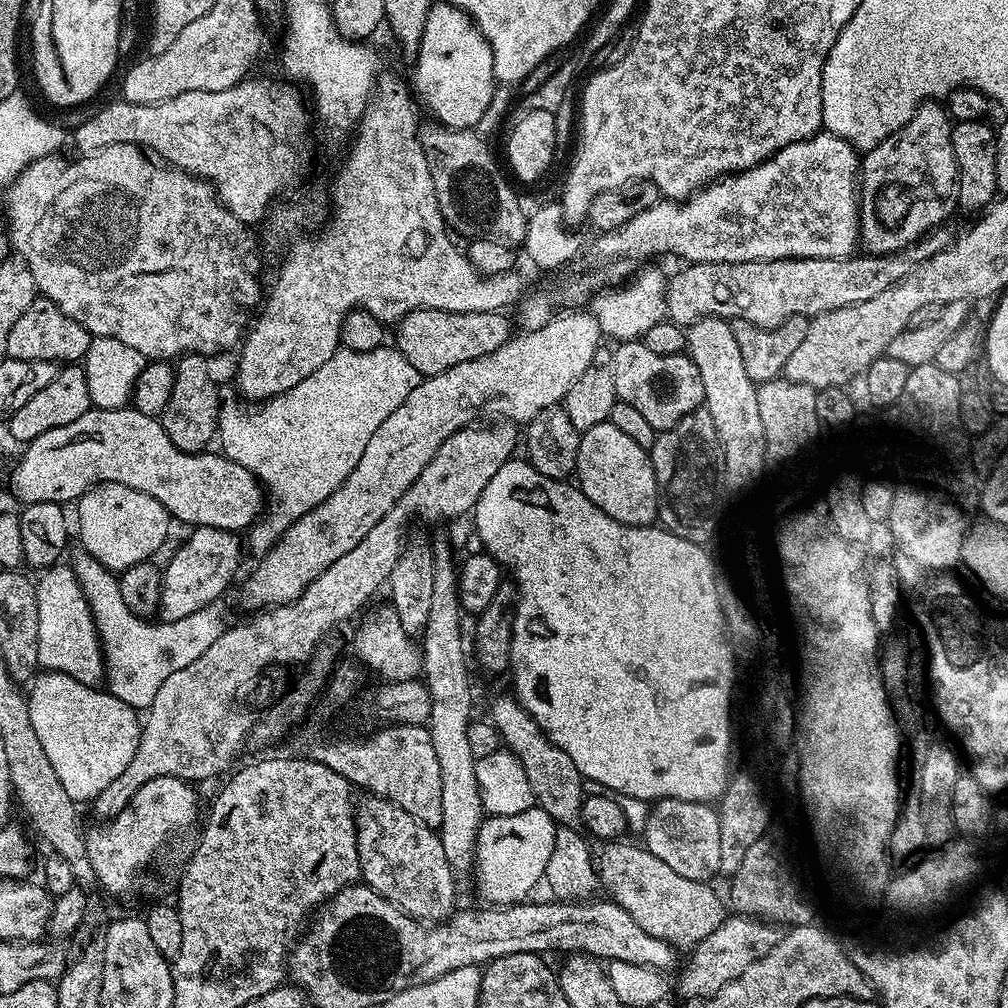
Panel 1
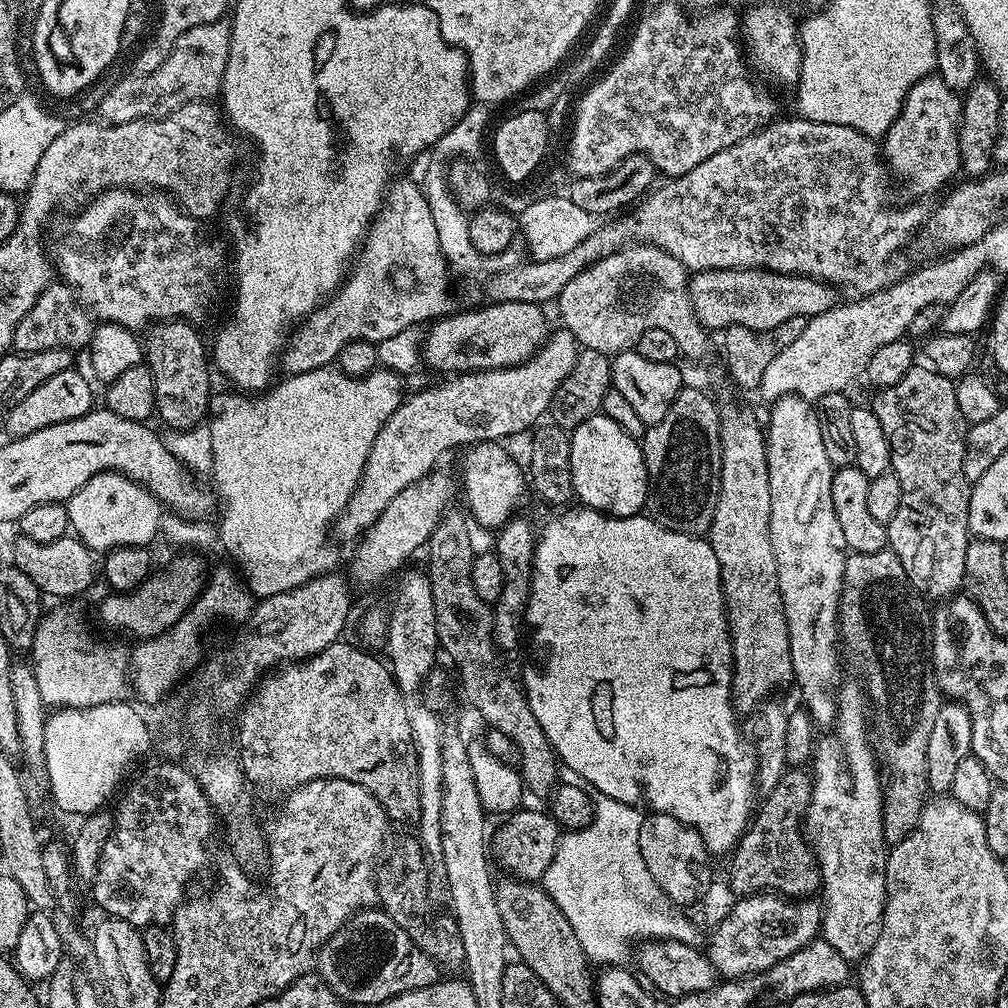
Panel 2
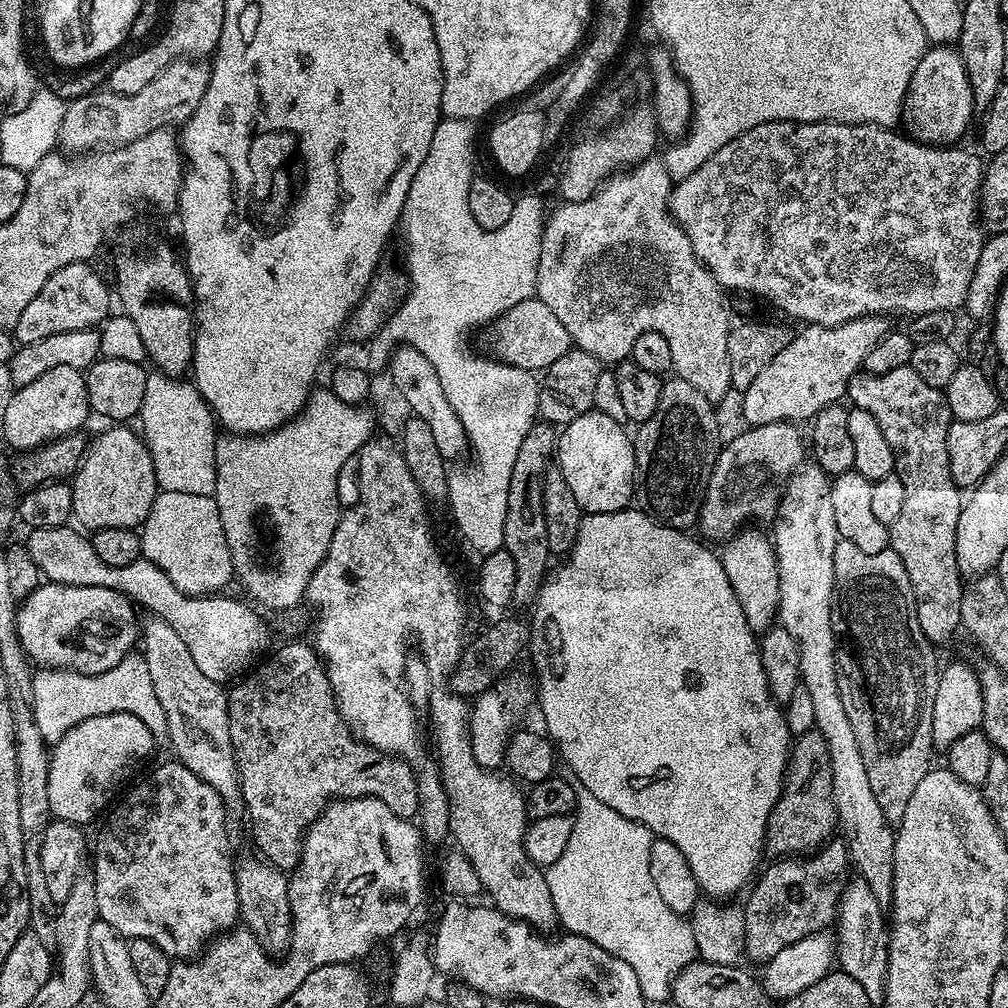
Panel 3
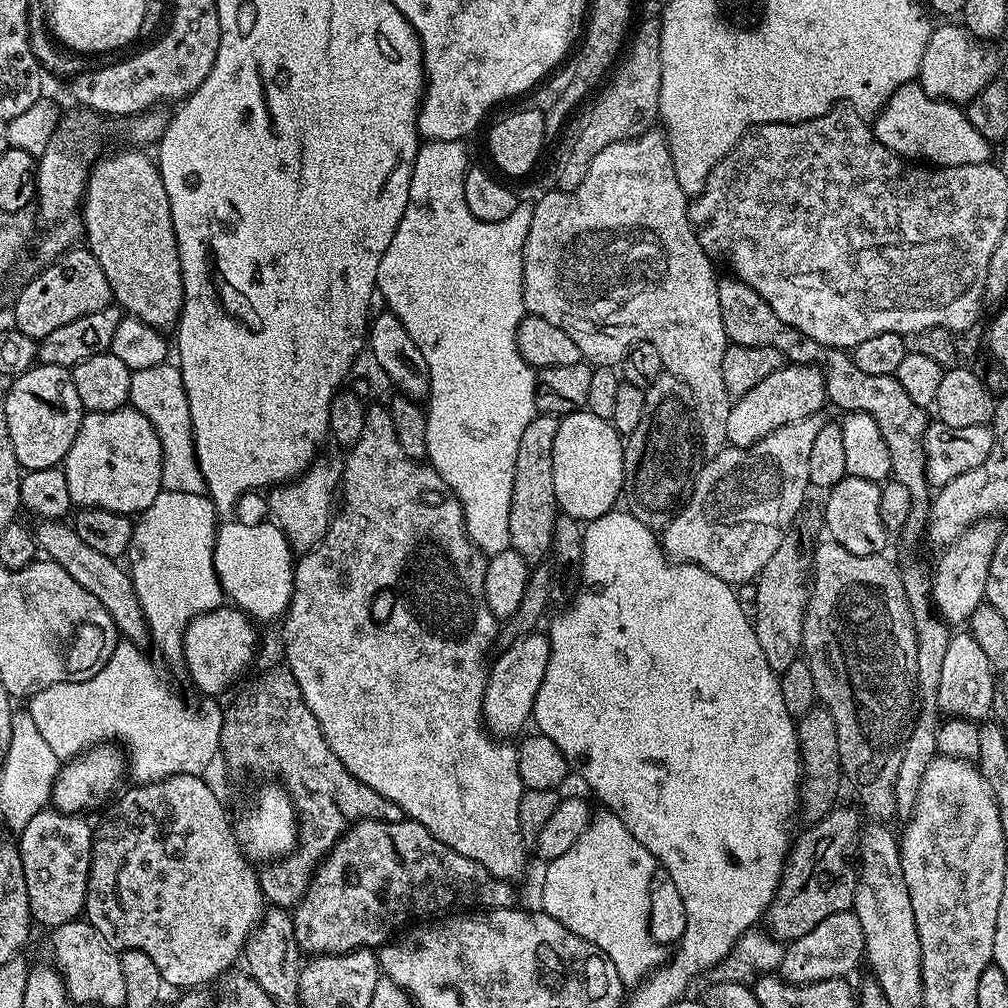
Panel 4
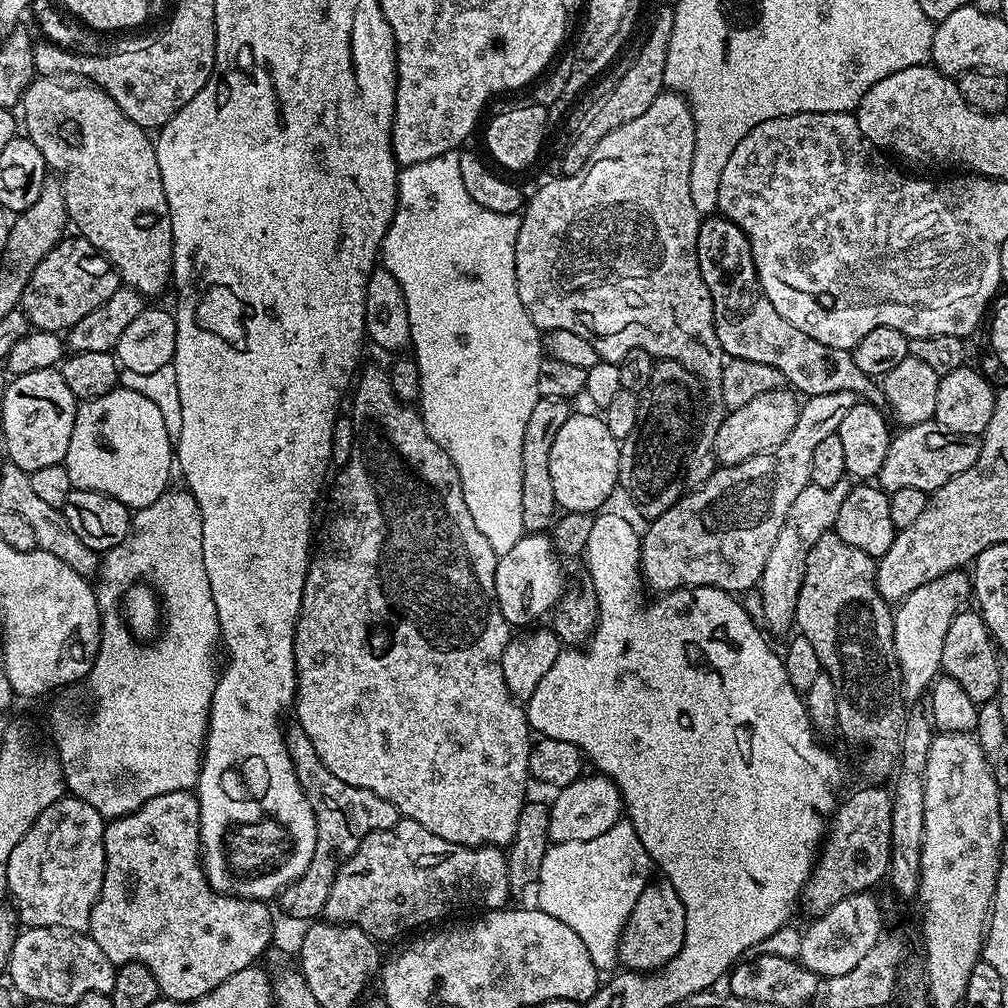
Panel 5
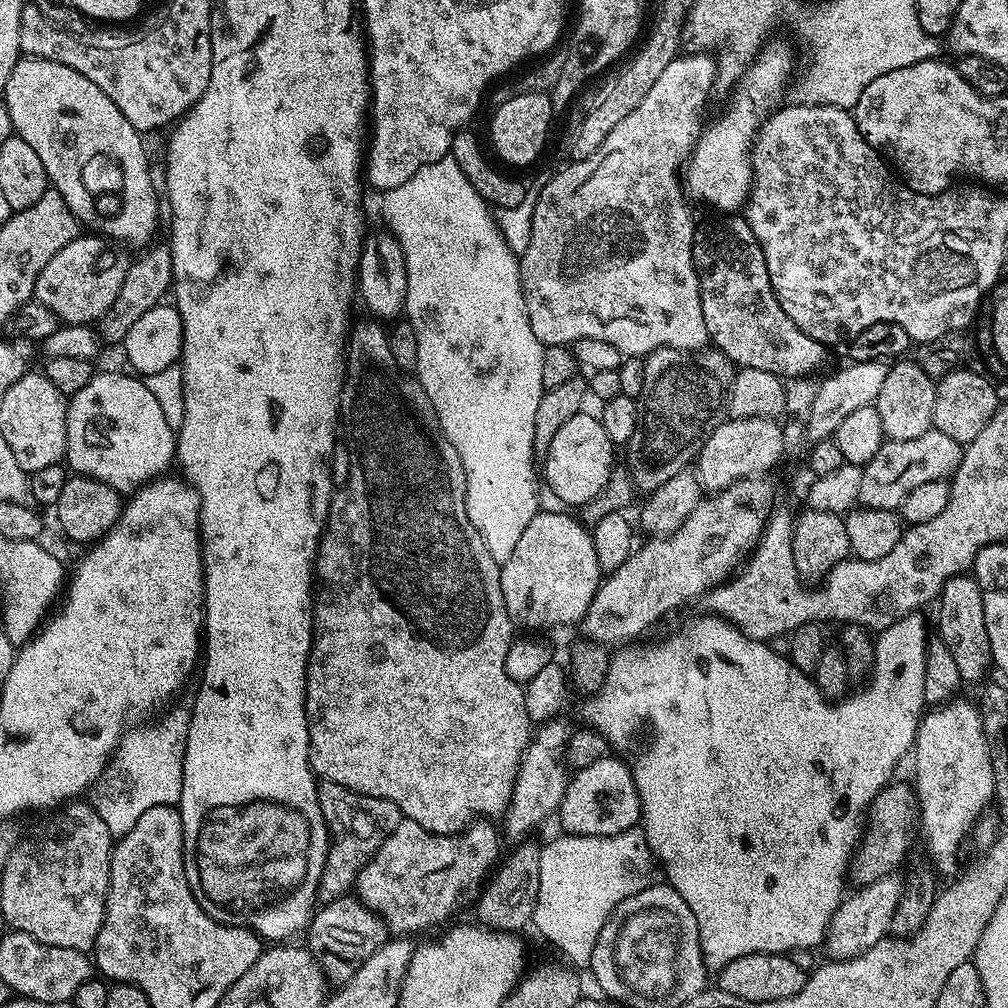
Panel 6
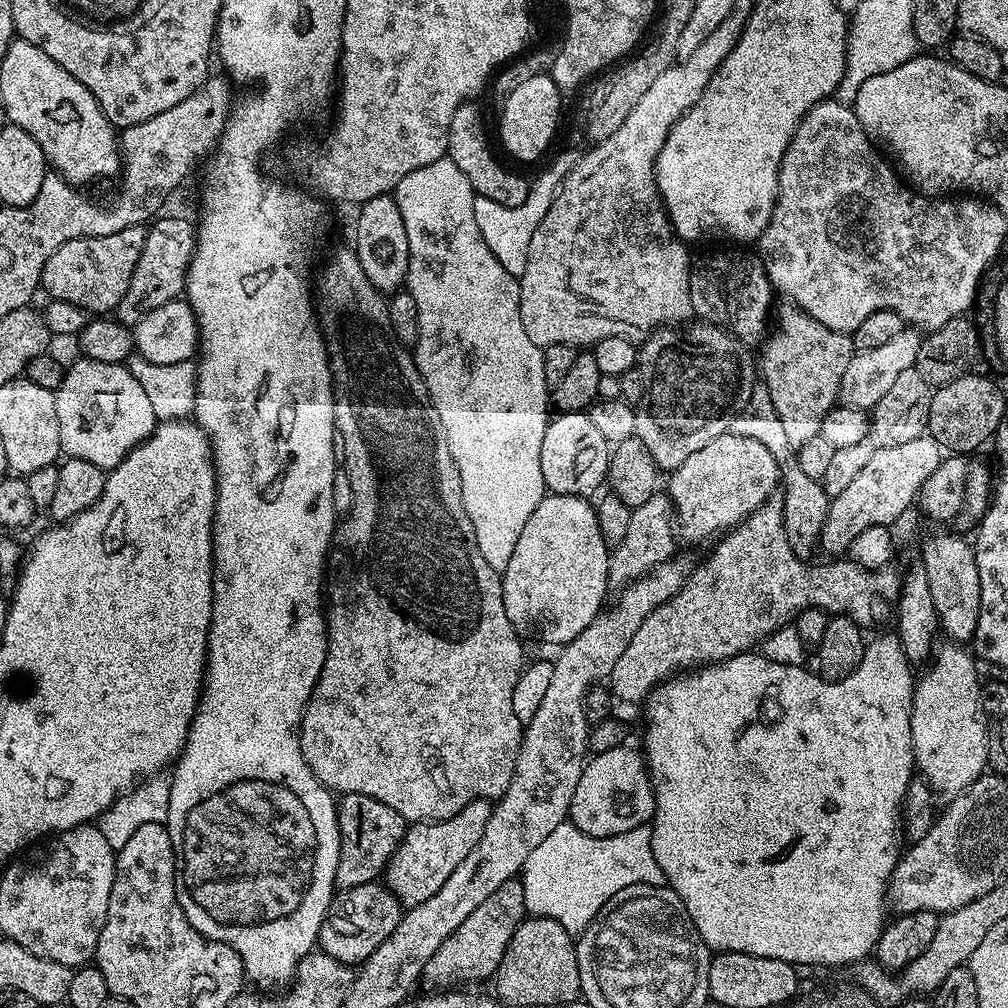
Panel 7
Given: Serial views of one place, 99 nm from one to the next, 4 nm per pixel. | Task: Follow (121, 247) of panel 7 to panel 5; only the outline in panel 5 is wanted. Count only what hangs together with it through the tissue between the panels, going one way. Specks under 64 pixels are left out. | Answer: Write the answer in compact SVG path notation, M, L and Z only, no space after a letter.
M72 234L59 240L50 254L38 262L26 282L19 307L35 331L64 334L74 326L74 322L98 310L98 306L102 306L102 302L106 302L106 298L110 298L110 294L114 294L121 284L120 275L103 252L99 252L83 236Z

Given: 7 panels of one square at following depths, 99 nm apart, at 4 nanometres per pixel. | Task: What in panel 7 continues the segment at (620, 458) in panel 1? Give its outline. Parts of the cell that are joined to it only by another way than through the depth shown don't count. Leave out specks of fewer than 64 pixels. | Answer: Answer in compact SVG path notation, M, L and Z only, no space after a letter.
M587 411L583 412L562 412L553 415L548 421L546 435L542 437L542 478L544 479L545 489L549 493L558 496L582 496L591 497L591 492L599 484L605 483L608 475L608 458L610 455L610 445L606 438L590 422Z

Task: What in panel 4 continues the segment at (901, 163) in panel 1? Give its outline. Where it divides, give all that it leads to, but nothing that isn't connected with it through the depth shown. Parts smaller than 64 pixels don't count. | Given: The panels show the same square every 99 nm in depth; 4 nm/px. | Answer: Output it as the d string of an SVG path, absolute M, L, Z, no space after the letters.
M956 24L933 27L926 42L926 50L922 54L918 83L928 96L964 106L976 97L982 86L1001 75L1000 56L992 49L991 43L979 40L967 28Z

